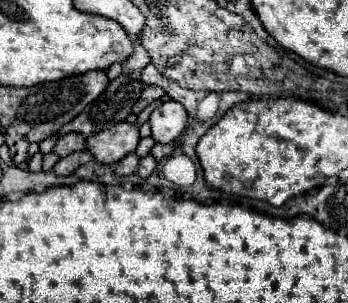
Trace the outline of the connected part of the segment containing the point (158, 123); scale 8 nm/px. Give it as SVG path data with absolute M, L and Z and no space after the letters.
M168 100L150 114L150 126L156 142L176 142L188 126L188 112L184 112L184 106L176 104L176 100Z

